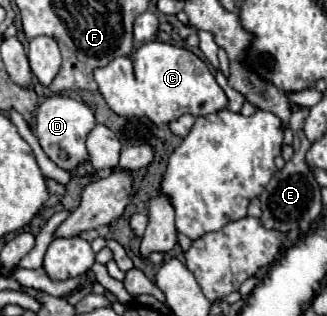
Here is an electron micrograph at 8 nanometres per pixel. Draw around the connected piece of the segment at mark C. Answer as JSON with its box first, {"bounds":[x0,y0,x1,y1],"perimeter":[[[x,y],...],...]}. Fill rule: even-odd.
{"bounds":[95,41,227,125],"perimeter":[[[147,41],[133,59],[117,57],[107,67],[95,71],[95,81],[107,105],[121,117],[149,117],[155,125],[171,123],[173,119],[191,113],[203,117],[227,107],[227,97],[217,85],[209,67],[185,47],[165,41]],[[147,97],[147,99],[145,99]],[[157,105],[157,107],[155,107]]]}

